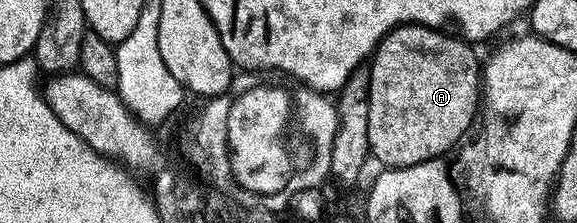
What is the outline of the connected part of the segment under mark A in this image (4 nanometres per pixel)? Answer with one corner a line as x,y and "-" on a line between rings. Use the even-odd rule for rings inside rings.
399,25
393,29
374,50
369,58
368,76
369,76
369,103
368,103
368,143
370,144
369,156
375,161
379,161
379,166
387,169
403,169
404,167
412,167
416,163
424,163
425,161
437,161
445,158
446,152
457,146
463,140
462,136
470,129
470,124
475,124
476,118
480,113
480,86
482,84
482,74
480,72
480,57
474,54
474,49
466,41
461,41
458,37
449,37
443,30
438,27
428,25

